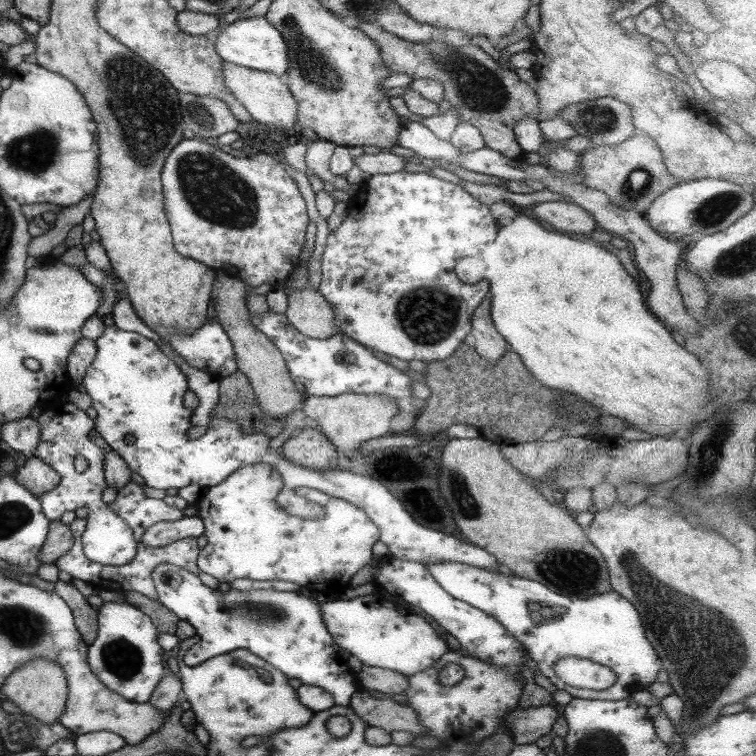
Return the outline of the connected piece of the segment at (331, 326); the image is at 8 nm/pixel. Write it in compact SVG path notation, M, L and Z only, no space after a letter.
M310 286L294 288L286 297L284 315L297 332L318 340L326 340L337 333L333 311L317 290Z

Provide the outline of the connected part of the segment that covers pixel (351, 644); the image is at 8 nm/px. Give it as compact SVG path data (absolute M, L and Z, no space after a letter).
M375 594L319 602L323 625L334 643L362 665L392 670L405 677L429 668L449 649L445 640L422 617Z

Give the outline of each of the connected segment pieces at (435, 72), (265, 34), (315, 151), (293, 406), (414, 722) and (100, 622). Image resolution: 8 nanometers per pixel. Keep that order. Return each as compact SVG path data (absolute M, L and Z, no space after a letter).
M359 21L356 28L364 32L373 41L373 44L377 45L379 56L386 65L386 69L391 73L406 74L413 79L430 78L439 82L443 89L442 98L447 100L450 108L456 112L458 123L468 122L474 126L481 134L485 148L500 152L508 159L521 159L523 152L515 142L513 127L517 122L523 120L524 116L538 120L538 96L524 80L517 77L515 71L499 67L477 45L461 45L455 48L440 43L437 38L431 38L427 42L409 42L385 32L375 22L369 21Z
M264 16L237 19L237 21L225 25L225 29L221 33L213 34L211 40L215 52L225 62L258 71L271 72L282 79L288 71L288 56L284 38Z
M321 139L314 141L306 148L304 162L306 168L311 169L314 176L319 178L321 182L327 181L335 189L343 190L347 186L345 178L335 176L328 171L328 162L333 148L335 148L335 145L329 142L323 142Z
M214 269L212 286L215 288L215 298L212 300L214 315L231 342L236 369L250 382L261 412L274 419L283 419L291 412L302 410L305 399L296 391L283 357L261 332L257 332L248 319L246 288L249 286L220 269Z
M358 688L351 693L348 706L369 727L377 727L388 733L409 731L415 737L428 734L428 730L418 723L417 715L410 706L397 703L389 696L375 699L363 688Z
M105 601L96 610L95 640L87 647L91 672L109 689L132 703L148 702L156 684L164 677L163 654L156 626L150 618L127 603Z

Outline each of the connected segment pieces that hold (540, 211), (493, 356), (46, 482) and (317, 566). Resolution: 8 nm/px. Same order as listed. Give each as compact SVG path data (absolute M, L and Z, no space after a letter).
M565 200L537 203L533 208L533 214L538 220L547 222L558 231L589 235L597 228L592 215L587 214L579 205Z
M490 294L481 299L470 316L469 343L482 360L496 362L508 349L503 338L495 331L490 317Z
M35 456L25 459L23 466L16 468L13 476L35 497L55 488L60 480L59 475L47 463Z
M265 463L240 466L220 484L203 488L199 500L194 504L196 515L202 520L204 528L202 534L207 540L196 558L199 570L218 582L229 583L236 578L280 580L299 586L307 584L317 586L319 582L317 592L338 591L348 587L353 574L365 564L375 560L371 554L371 546L379 538L378 528L367 518L364 510L359 510L355 505L339 497L327 496L327 493L307 487L294 488L294 493L323 507L323 518L305 520L299 516L289 516L274 501L281 488L283 488L281 476L277 476L275 469Z

